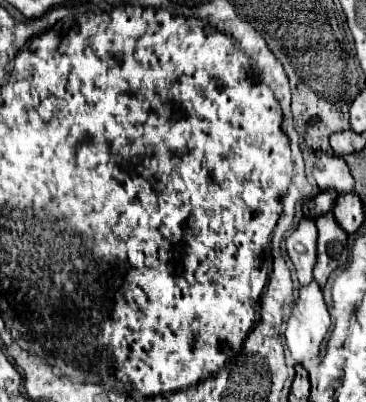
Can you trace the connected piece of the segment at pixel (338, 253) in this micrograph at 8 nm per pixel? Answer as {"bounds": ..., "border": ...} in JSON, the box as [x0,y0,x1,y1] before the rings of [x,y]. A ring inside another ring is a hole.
{"bounds":[314,215,348,287],"border":[[[334,215],[316,217],[318,227],[318,261],[314,267],[314,279],[320,287],[326,285],[328,275],[346,263],[348,259],[348,235],[346,231],[334,221]]]}

